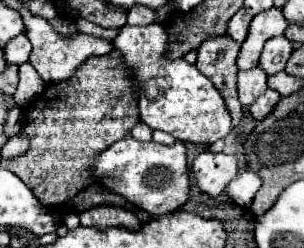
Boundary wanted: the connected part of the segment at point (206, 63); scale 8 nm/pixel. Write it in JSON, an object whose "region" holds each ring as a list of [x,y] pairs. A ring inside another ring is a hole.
{"region":[[[228,35],[214,37],[204,41],[204,45],[198,49],[198,61],[196,61],[198,71],[202,71],[224,97],[234,127],[240,123],[244,115],[244,107],[240,105],[236,93],[238,51],[240,51],[240,43],[232,41]]]}

